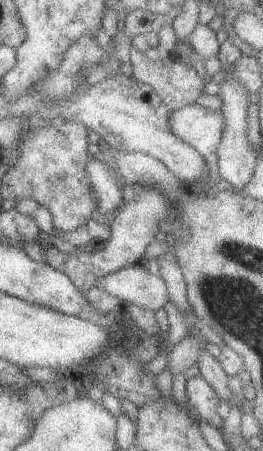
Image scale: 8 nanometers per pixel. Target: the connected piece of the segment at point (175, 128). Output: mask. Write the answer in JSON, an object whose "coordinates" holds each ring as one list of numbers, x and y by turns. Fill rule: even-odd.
{"coordinates":[[196,103,184,105,169,112,167,123,169,131,177,139,195,149,207,163,208,177,212,186,212,183,219,179,215,151,223,131,221,113]]}

